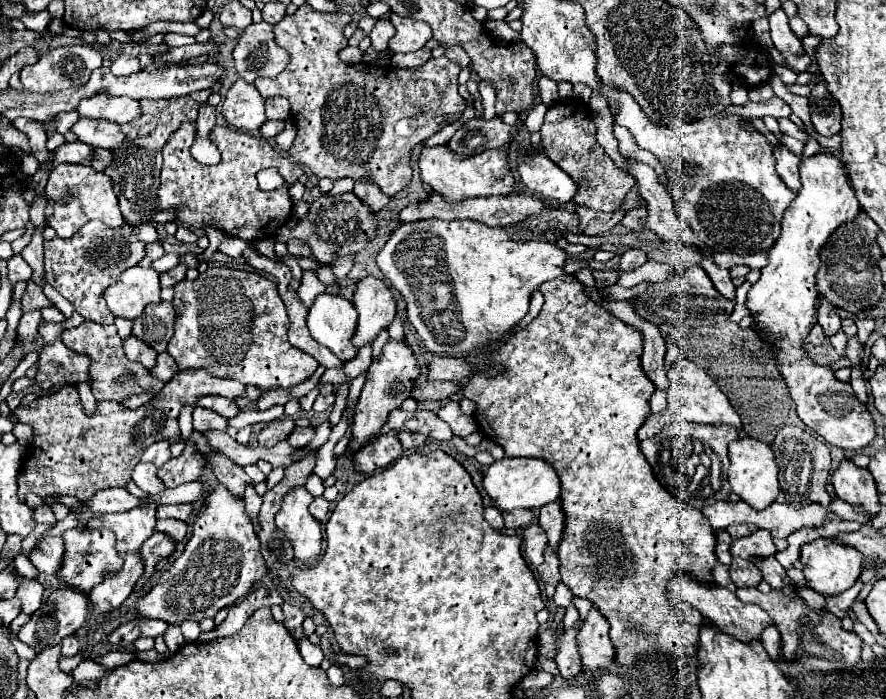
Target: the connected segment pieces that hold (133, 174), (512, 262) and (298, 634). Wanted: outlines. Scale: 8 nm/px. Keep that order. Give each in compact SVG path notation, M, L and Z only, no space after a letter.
M191 96L169 98L169 100L145 98L141 100L141 118L135 118L133 122L121 126L121 132L125 134L125 142L121 142L117 150L111 150L113 166L109 166L105 174L109 174L113 180L113 188L119 198L123 218L129 224L151 220L151 216L157 214L155 206L157 206L157 186L161 172L161 150L169 134L175 132L183 122L195 122L197 110L199 110L199 102L195 102Z
M419 220L401 224L377 254L379 270L391 280L393 288L403 294L409 322L419 332L427 350L449 358L485 352L489 346L503 342L515 324L529 312L531 294L537 292L543 282L563 274L565 260L567 254L557 244L511 240L503 228L491 228L475 220Z
M283 604L281 606L283 612L285 612L285 628L289 630L289 634L295 638L295 640L301 640L305 638L305 632L303 632L303 620L305 620L305 614L293 614L293 606L289 604Z

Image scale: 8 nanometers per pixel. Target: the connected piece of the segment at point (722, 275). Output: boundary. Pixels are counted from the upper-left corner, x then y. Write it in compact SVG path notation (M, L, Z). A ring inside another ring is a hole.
M703 258L701 268L703 268L703 270L709 274L709 278L711 278L713 286L719 290L719 294L721 294L723 298L735 300L735 286L733 286L733 282L731 282L729 270L717 268L717 266L713 264L713 260L709 260L709 258Z

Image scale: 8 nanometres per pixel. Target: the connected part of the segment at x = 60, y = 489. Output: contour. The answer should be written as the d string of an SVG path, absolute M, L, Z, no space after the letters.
M181 370L173 382L165 384L159 396L135 410L125 410L119 402L97 402L97 406L105 408L97 414L87 414L75 386L61 388L57 394L45 394L27 406L17 406L13 410L17 420L33 428L33 442L27 446L19 474L19 496L25 498L27 492L35 492L41 498L75 496L77 500L87 500L103 488L125 488L145 448L179 434L177 416L185 404L197 404L197 398L207 394L237 400L247 396L245 390L247 386L237 380L215 378L205 370Z

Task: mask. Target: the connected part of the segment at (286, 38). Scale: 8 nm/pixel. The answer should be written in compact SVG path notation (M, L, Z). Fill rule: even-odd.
M309 4L297 8L295 14L287 14L277 26L273 26L275 42L289 54L287 68L273 78L257 78L255 86L263 98L285 96L291 104L291 114L297 124L297 136L289 148L289 156L309 168L317 178L351 178L371 180L381 188L383 194L395 196L411 182L411 152L417 144L425 142L441 130L441 126L451 124L445 120L449 114L461 116L467 108L465 100L459 96L457 76L461 72L459 64L445 56L429 58L419 68L393 68L379 64L345 64L339 52L347 46L343 36L345 26L351 22L349 14L323 14L313 10Z

